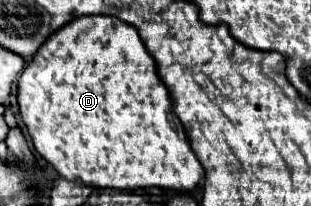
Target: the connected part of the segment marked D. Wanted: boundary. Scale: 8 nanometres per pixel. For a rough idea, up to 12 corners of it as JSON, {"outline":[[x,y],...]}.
{"outline":[[80,16],[20,74],[66,180],[192,190],[192,154],[136,28]]}

